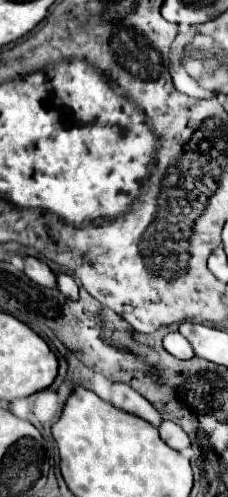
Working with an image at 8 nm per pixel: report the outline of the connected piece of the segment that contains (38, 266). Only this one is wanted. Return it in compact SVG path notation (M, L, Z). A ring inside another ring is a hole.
M25 257L25 275L27 275L33 283L37 283L37 285L41 285L41 287L47 287L47 289L57 287L57 277L55 277L55 273L49 269L47 263L43 263L43 261L35 259L35 257Z

